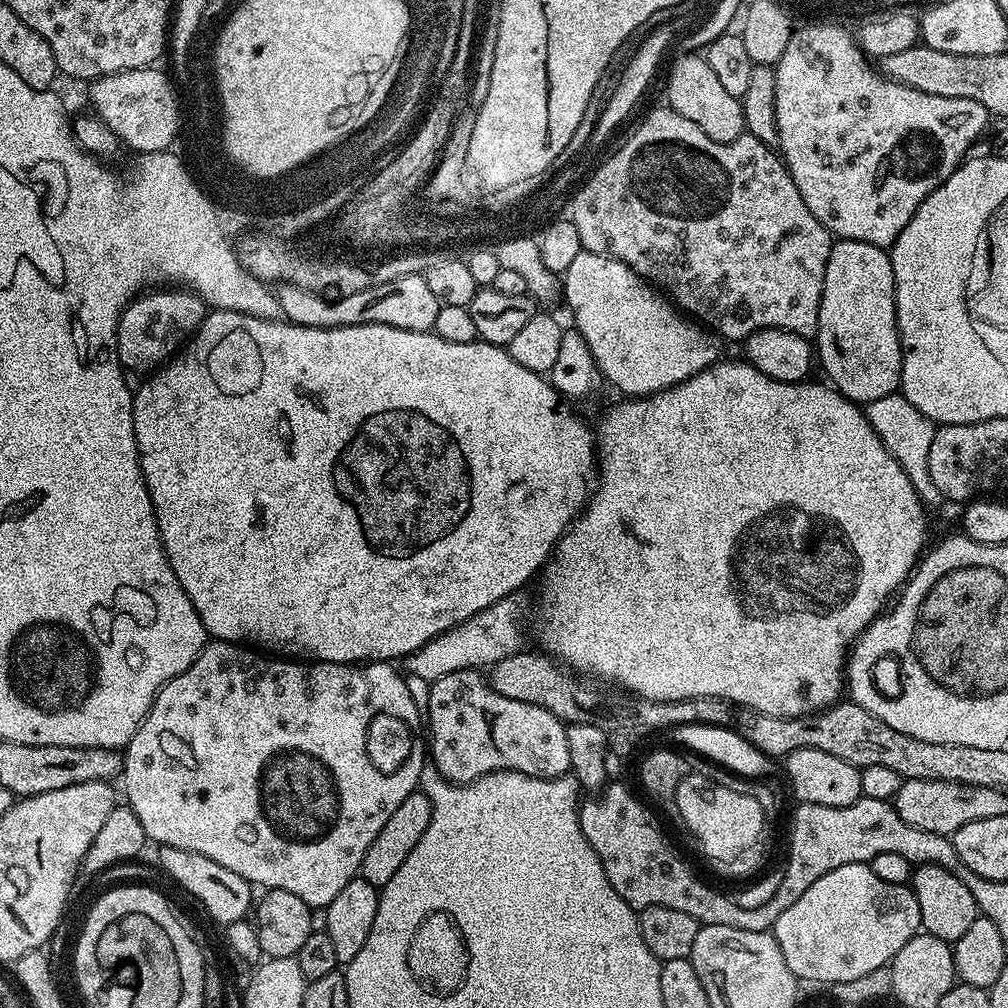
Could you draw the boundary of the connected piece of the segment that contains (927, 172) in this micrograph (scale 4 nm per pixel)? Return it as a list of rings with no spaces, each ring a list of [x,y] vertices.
[[[811,24],[795,30],[791,40],[782,54],[782,58],[775,64],[776,89],[774,90],[774,110],[776,111],[776,129],[778,130],[778,151],[788,167],[788,172],[794,178],[794,186],[802,194],[802,202],[822,222],[827,232],[833,237],[842,240],[853,240],[854,242],[870,242],[874,246],[888,250],[893,242],[906,230],[910,218],[918,210],[918,206],[930,193],[942,184],[964,162],[966,153],[977,140],[982,131],[990,121],[990,113],[985,110],[980,102],[966,98],[939,98],[938,95],[924,94],[920,90],[898,84],[887,77],[880,75],[868,66],[869,61],[855,41],[855,37],[846,32],[843,25],[837,24]]]

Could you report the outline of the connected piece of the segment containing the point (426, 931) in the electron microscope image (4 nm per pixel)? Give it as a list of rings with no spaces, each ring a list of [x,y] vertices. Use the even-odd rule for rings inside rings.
[[[433,910],[418,920],[410,942],[406,947],[410,972],[414,980],[422,986],[424,992],[438,998],[452,998],[462,990],[466,980],[466,966],[469,965],[469,954],[465,949],[460,923],[446,910]]]

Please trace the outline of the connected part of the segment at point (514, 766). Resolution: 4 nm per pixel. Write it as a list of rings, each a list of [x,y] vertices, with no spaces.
[[[467,668],[446,678],[431,681],[426,704],[426,744],[430,749],[431,767],[439,770],[452,784],[469,784],[491,772],[521,772],[552,780],[571,769],[567,727],[563,720],[554,718],[550,710],[530,702],[518,702],[498,694],[488,683],[483,671]]]

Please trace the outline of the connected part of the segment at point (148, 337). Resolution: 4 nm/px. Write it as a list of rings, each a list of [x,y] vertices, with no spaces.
[[[160,286],[141,292],[135,300],[128,301],[116,327],[116,352],[121,365],[129,373],[157,371],[196,335],[209,311],[201,296],[180,286]]]

